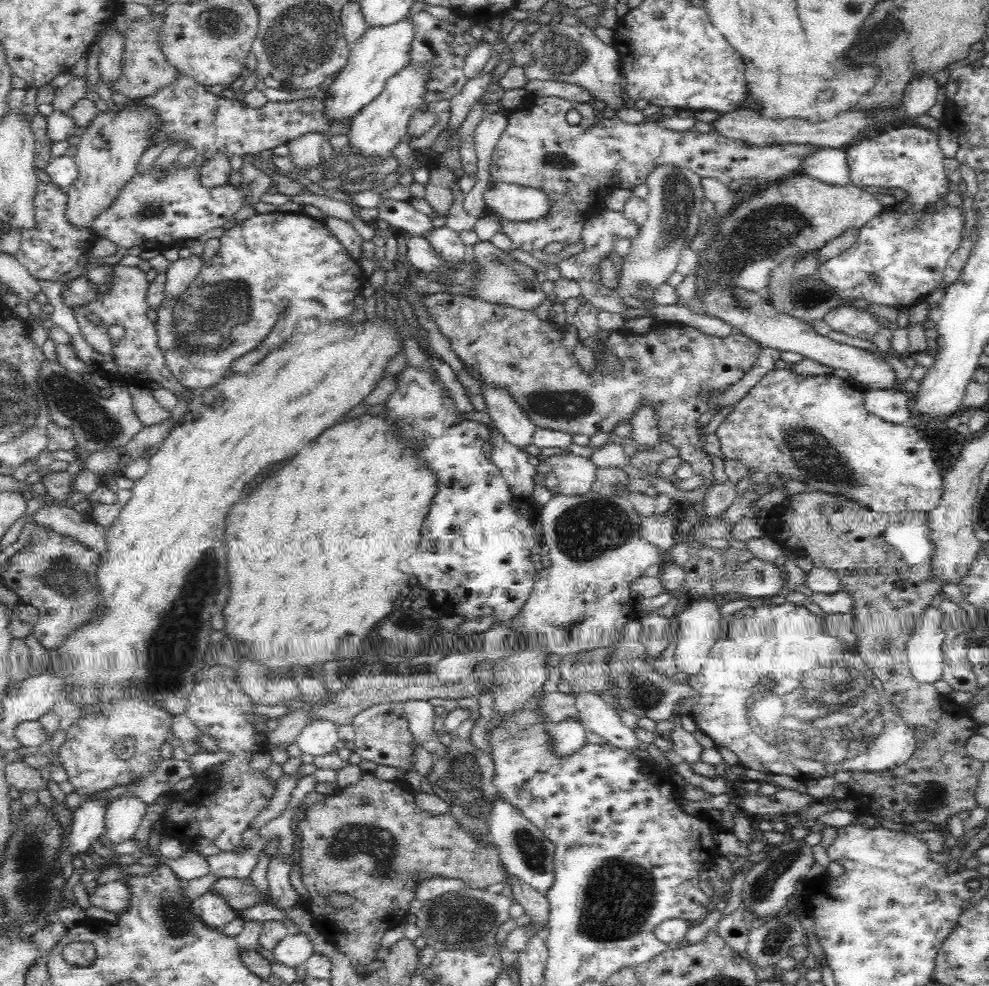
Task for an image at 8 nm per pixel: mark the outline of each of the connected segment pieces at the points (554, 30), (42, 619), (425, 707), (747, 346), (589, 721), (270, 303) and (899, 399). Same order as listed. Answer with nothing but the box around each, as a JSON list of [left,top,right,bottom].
[[524,25,627,115],[1,523,105,652],[404,701,446,759],[423,293,760,484],[575,694,639,753],[155,212,366,390],[863,387,911,425]]

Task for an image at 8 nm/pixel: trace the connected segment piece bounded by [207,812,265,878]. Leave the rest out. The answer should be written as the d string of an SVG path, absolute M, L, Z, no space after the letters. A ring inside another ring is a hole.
M259 812L243 832L243 845L250 846L246 853L236 855L233 851L220 851L216 856L207 856L210 874L221 878L246 878L252 872L265 844L262 838L256 839L256 824L260 824L260 816L264 816L264 812Z

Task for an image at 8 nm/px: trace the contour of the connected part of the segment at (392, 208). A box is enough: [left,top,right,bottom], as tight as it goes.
[376,198,433,237]

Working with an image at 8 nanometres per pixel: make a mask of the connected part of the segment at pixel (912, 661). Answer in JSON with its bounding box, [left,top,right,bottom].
[905,606,946,684]

